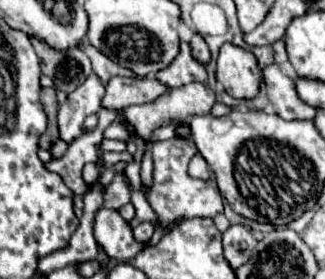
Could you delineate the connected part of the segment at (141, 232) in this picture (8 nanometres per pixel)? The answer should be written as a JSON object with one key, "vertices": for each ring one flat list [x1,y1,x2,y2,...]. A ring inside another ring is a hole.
{"vertices":[[140,222,140,224,134,228,134,236,136,236,136,240,140,240,140,242,150,240,152,234,154,234,154,224,150,224,150,222]]}

